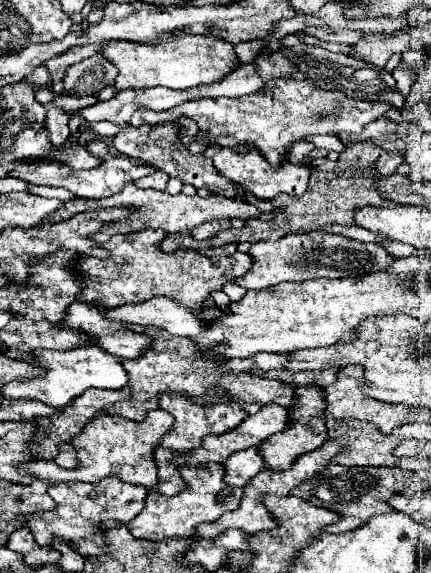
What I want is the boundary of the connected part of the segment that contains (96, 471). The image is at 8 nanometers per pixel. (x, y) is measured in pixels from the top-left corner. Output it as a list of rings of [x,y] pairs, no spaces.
[[[154,409],[142,423],[128,421],[124,417],[102,415],[96,417],[84,433],[74,437],[74,447],[78,449],[80,467],[76,469],[42,469],[42,475],[50,483],[60,481],[90,481],[96,483],[102,477],[114,475],[130,485],[142,485],[146,489],[154,489],[158,485],[158,465],[154,459],[154,451],[160,445],[162,437],[170,433],[174,427],[174,417],[162,409]]]

